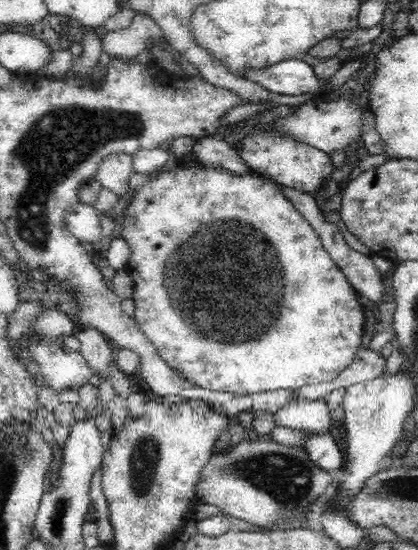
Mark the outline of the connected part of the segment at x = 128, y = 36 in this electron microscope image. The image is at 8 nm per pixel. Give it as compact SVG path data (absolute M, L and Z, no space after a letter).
M134 16L130 27L108 31L101 41L105 52L111 57L135 57L150 44L162 40L163 30L149 16Z

